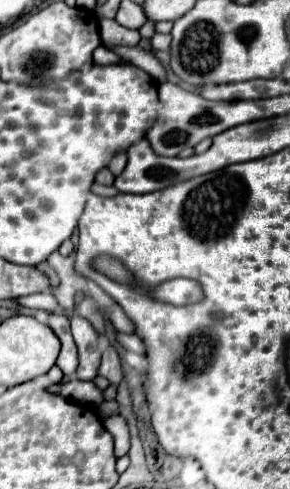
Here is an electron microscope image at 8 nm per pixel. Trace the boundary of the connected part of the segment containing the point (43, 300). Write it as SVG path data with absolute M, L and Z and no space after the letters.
M40 293L40 295L28 295L28 297L20 297L18 303L22 307L28 309L42 309L42 311L56 311L58 309L58 301L52 293Z

